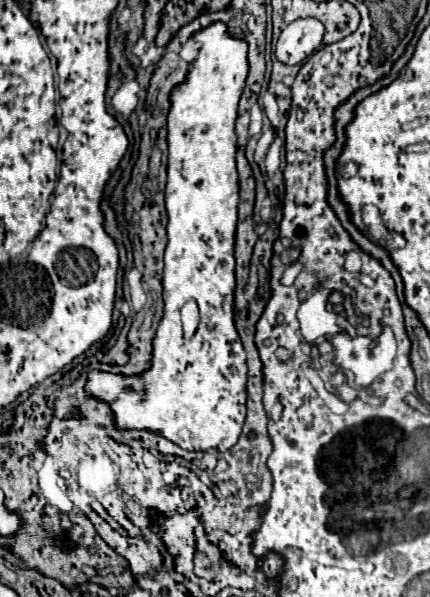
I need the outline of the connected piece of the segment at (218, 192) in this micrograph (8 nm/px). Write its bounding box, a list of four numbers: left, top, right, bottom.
[84,21,250,451]

